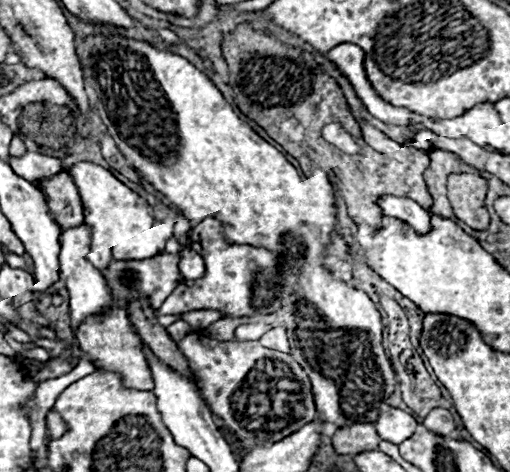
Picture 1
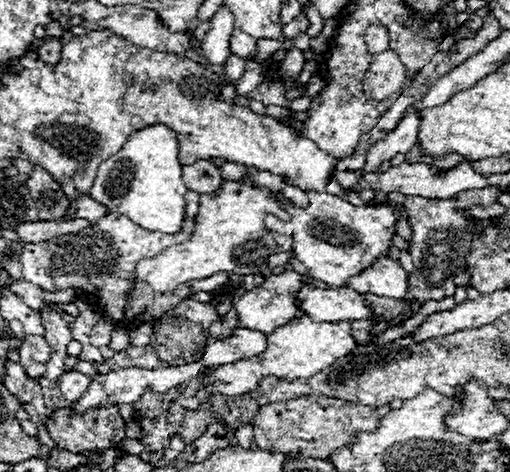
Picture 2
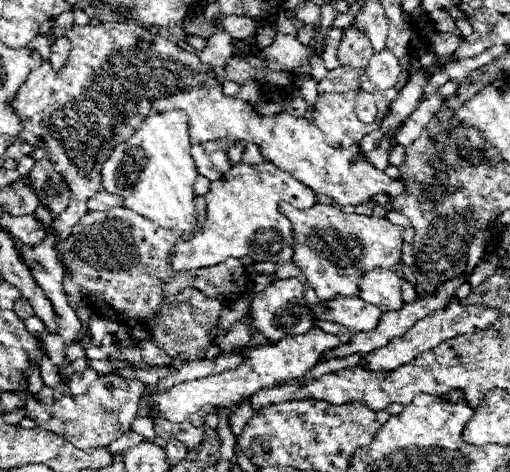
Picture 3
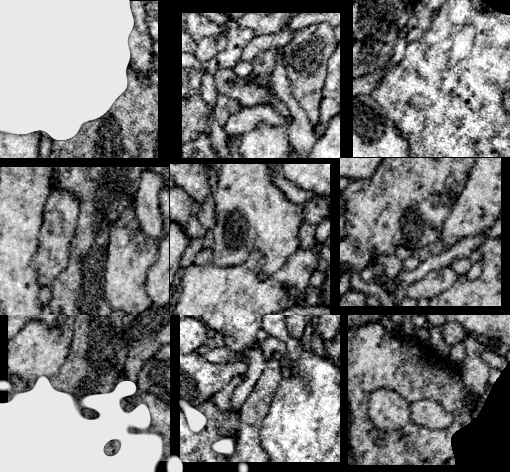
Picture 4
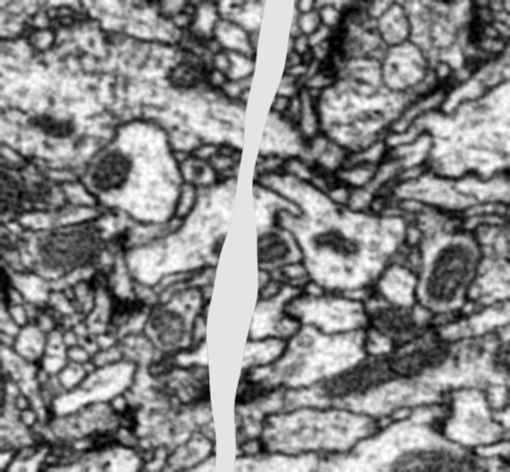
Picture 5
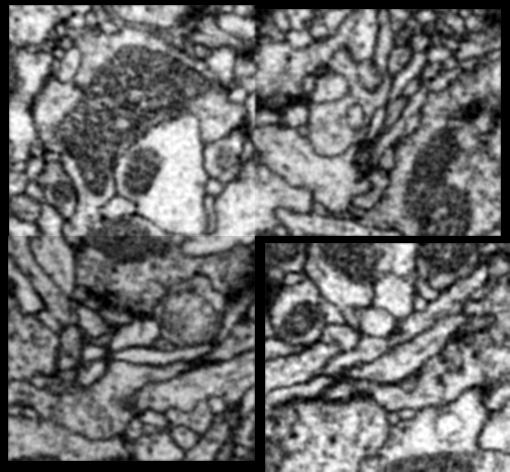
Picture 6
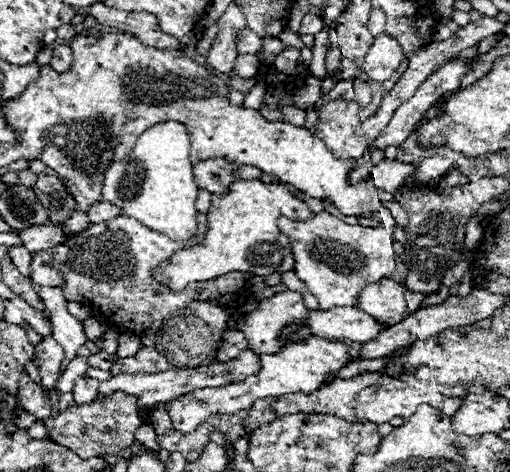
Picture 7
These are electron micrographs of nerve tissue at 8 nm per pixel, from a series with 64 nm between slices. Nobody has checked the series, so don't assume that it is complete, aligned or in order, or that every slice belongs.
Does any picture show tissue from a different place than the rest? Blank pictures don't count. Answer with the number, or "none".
1

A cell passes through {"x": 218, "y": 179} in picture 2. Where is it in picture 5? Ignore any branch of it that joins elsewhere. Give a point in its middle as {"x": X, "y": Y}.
{"x": 196, "y": 172}

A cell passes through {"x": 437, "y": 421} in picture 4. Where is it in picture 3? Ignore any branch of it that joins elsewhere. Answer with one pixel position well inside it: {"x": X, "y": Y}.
{"x": 372, "y": 19}

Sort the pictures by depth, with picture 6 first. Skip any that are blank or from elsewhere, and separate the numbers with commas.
6, 3, 7, 2, 5, 4

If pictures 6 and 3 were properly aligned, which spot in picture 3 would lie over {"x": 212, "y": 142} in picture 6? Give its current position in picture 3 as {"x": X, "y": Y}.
{"x": 203, "y": 137}

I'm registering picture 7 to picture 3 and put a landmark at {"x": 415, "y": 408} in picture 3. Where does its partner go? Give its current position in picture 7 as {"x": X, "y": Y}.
{"x": 419, "y": 419}

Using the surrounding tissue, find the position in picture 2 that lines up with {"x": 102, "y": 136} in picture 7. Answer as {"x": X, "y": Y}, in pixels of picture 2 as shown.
{"x": 93, "y": 133}

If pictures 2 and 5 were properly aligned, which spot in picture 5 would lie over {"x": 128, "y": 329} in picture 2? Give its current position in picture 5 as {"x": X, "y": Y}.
{"x": 121, "y": 320}

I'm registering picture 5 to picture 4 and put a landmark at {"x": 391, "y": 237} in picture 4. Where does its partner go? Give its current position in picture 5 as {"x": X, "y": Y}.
{"x": 206, "y": 92}

